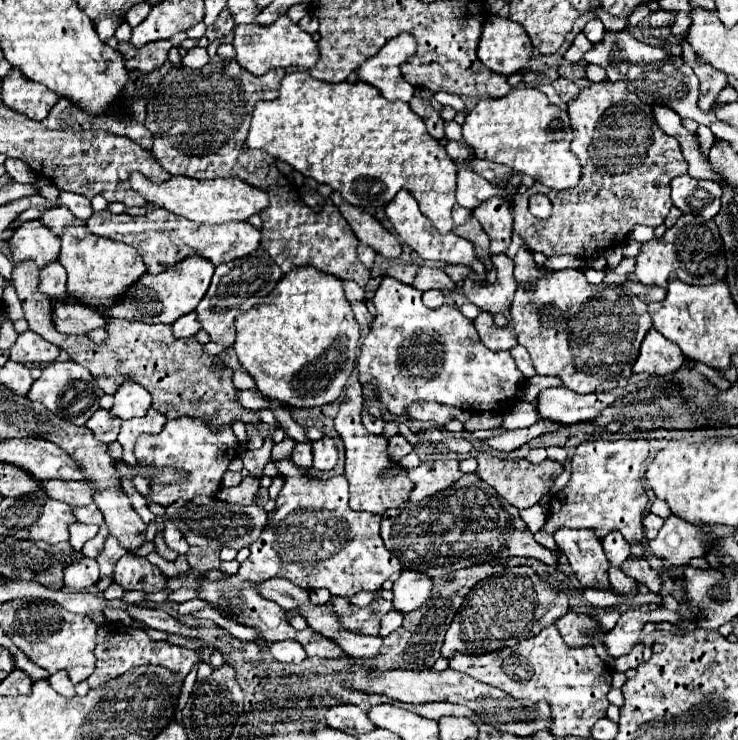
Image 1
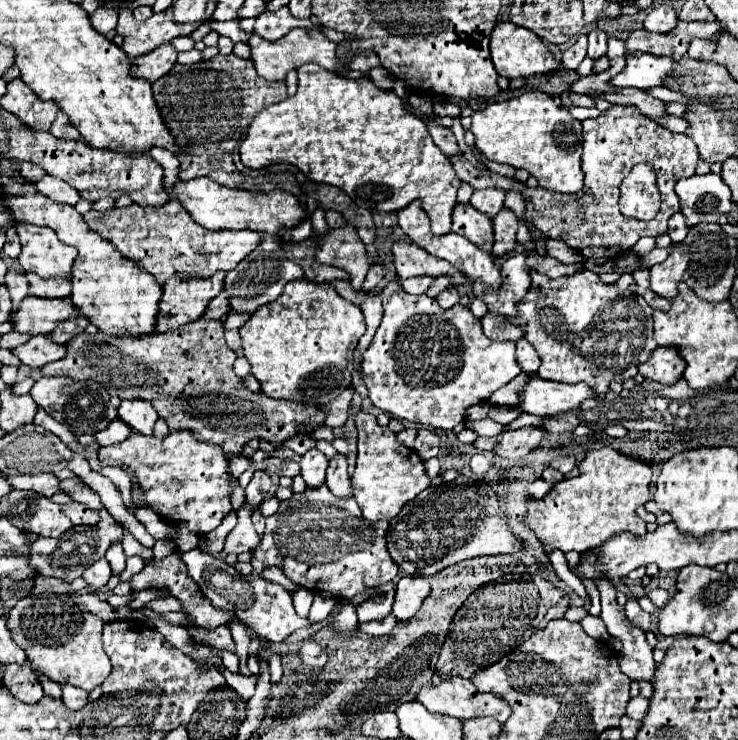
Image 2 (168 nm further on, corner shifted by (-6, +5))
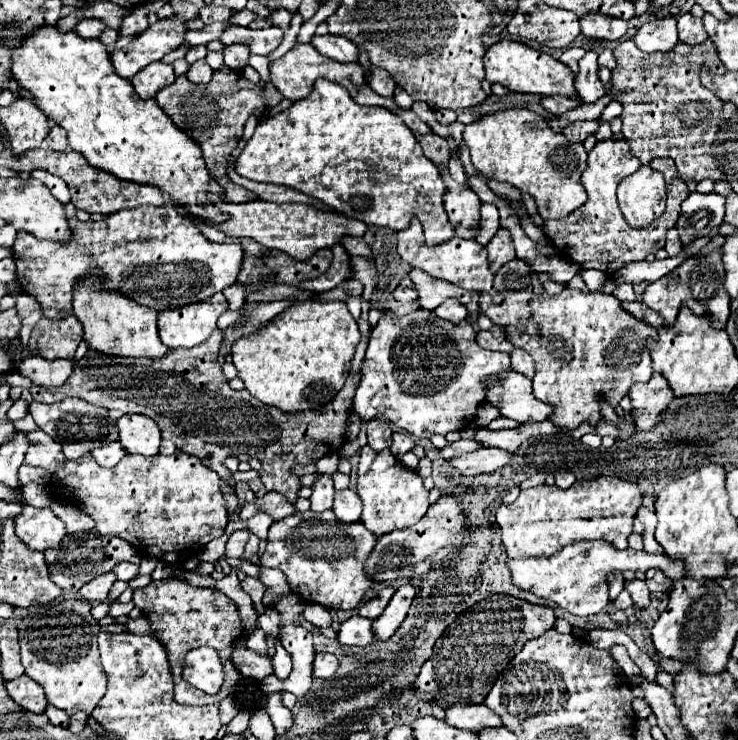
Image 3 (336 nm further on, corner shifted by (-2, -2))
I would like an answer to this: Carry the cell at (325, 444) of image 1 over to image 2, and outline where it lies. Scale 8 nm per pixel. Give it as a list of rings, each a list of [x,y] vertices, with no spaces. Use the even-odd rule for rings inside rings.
[[[337,454],[335,458],[329,460],[325,484],[339,498],[351,496],[351,484],[349,484],[349,476],[347,476],[347,456],[345,454]]]

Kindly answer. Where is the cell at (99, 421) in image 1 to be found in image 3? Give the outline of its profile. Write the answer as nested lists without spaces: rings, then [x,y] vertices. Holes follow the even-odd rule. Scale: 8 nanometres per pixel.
[[[113,441],[113,443],[107,443],[105,447],[99,447],[93,451],[93,457],[99,465],[103,467],[115,467],[123,457],[127,455],[127,451],[121,447],[121,443]]]

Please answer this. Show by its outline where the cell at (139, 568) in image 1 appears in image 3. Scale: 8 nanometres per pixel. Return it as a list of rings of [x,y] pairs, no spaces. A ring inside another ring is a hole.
[[[167,577],[161,581],[153,581],[149,587],[135,589],[133,593],[133,603],[141,609],[143,617],[151,621],[153,635],[159,643],[163,643],[167,655],[169,655],[169,665],[171,665],[171,675],[175,681],[175,701],[177,703],[187,703],[187,705],[207,705],[215,703],[219,705],[225,697],[237,697],[239,695],[239,705],[247,705],[251,709],[257,707],[257,701],[265,695],[257,685],[259,681],[239,675],[237,667],[231,663],[231,651],[235,647],[235,641],[243,635],[243,621],[239,617],[237,605],[223,595],[217,589],[201,589],[193,587],[183,579],[177,577]],[[201,645],[211,645],[221,653],[223,665],[227,667],[227,683],[223,685],[221,693],[217,697],[201,695],[195,687],[187,685],[181,677],[181,667],[183,667],[183,657],[189,649],[201,647]]]

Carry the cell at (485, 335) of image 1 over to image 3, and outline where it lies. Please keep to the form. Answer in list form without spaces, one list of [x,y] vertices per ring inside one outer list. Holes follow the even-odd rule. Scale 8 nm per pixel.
[[[495,325],[493,329],[489,331],[479,331],[477,333],[477,343],[483,347],[483,349],[493,349],[493,351],[505,351],[505,353],[511,353],[515,347],[507,341],[505,337],[505,329]]]

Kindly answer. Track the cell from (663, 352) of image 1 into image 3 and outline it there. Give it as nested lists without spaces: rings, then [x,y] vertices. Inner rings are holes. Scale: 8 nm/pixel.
[[[655,373],[647,383],[635,383],[629,389],[631,415],[639,431],[651,431],[659,415],[667,409],[673,399],[673,391],[667,387],[667,379]]]

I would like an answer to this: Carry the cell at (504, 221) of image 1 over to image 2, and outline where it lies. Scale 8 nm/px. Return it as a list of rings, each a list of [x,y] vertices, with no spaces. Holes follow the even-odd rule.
[[[503,206],[503,210],[499,210],[499,214],[493,218],[493,230],[495,230],[495,246],[493,246],[495,256],[503,256],[517,246],[515,238],[517,216],[513,210]]]

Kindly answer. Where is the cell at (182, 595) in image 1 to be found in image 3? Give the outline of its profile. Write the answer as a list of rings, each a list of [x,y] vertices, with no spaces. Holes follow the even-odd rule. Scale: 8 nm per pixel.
[[[129,601],[129,603],[111,603],[109,605],[109,613],[107,615],[111,615],[111,617],[121,617],[121,615],[129,615],[129,611],[133,609],[135,605],[133,605],[133,601]]]

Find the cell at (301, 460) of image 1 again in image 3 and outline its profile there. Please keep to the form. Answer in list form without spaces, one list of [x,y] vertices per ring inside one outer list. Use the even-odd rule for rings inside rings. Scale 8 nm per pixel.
[[[319,475],[317,483],[315,483],[311,489],[313,489],[313,495],[311,495],[311,509],[313,509],[315,513],[321,513],[321,511],[331,509],[333,495],[335,495],[333,479],[331,479],[329,475]]]

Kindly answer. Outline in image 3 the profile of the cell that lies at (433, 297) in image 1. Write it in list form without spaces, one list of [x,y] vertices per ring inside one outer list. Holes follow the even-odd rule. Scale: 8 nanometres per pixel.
[[[447,299],[447,303],[441,303],[441,307],[435,309],[435,315],[441,317],[441,319],[445,319],[445,321],[451,321],[451,323],[457,325],[457,323],[465,321],[465,317],[467,317],[467,309],[465,309],[459,301],[455,301],[455,299]]]

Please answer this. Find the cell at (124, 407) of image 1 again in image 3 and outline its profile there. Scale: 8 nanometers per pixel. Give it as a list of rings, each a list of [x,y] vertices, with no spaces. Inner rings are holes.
[[[123,415],[117,421],[119,443],[127,453],[139,453],[145,457],[159,455],[161,431],[145,415]]]

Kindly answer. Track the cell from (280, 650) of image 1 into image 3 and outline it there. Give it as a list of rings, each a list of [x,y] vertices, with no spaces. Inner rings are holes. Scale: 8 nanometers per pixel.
[[[317,653],[313,663],[313,675],[319,679],[329,679],[337,671],[337,657],[331,653]]]

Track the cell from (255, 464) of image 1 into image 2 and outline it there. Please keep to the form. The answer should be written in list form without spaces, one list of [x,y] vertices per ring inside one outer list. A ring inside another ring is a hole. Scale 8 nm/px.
[[[257,470],[253,474],[253,478],[251,478],[251,482],[245,488],[245,496],[249,500],[253,500],[253,504],[261,504],[265,500],[265,496],[267,496],[271,484],[273,484],[271,476],[265,470]]]

